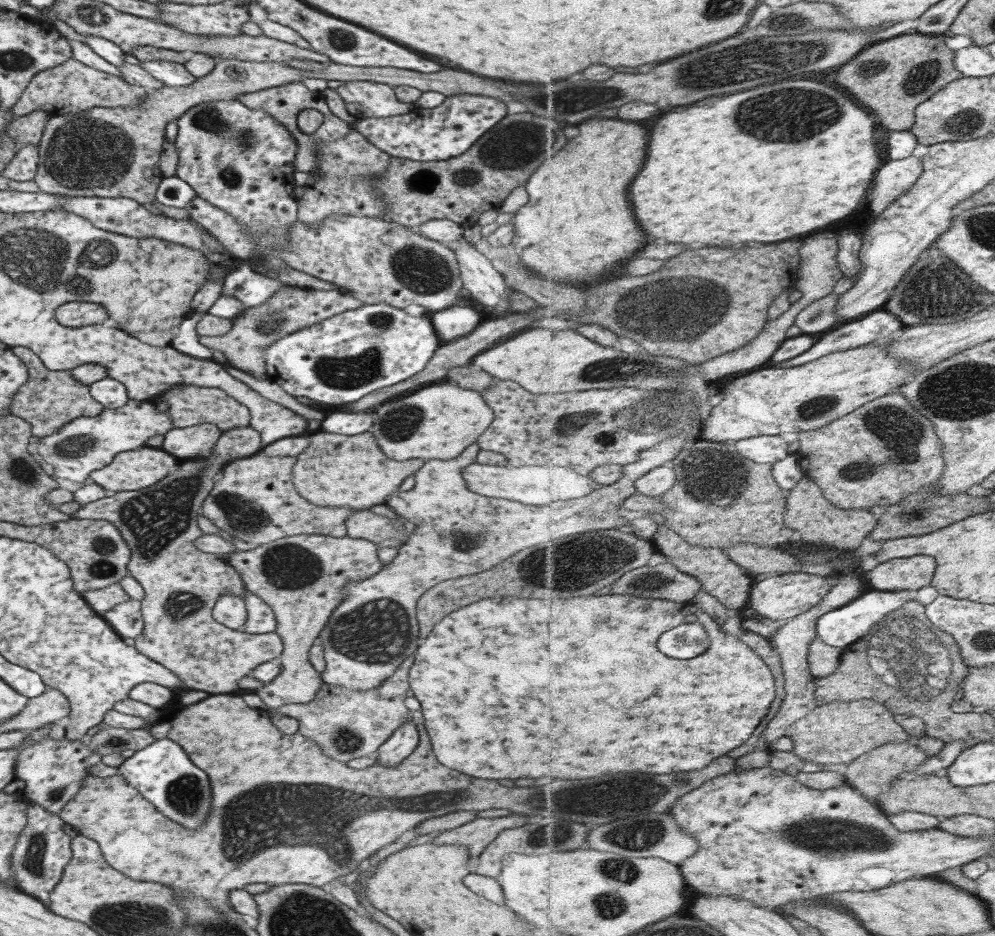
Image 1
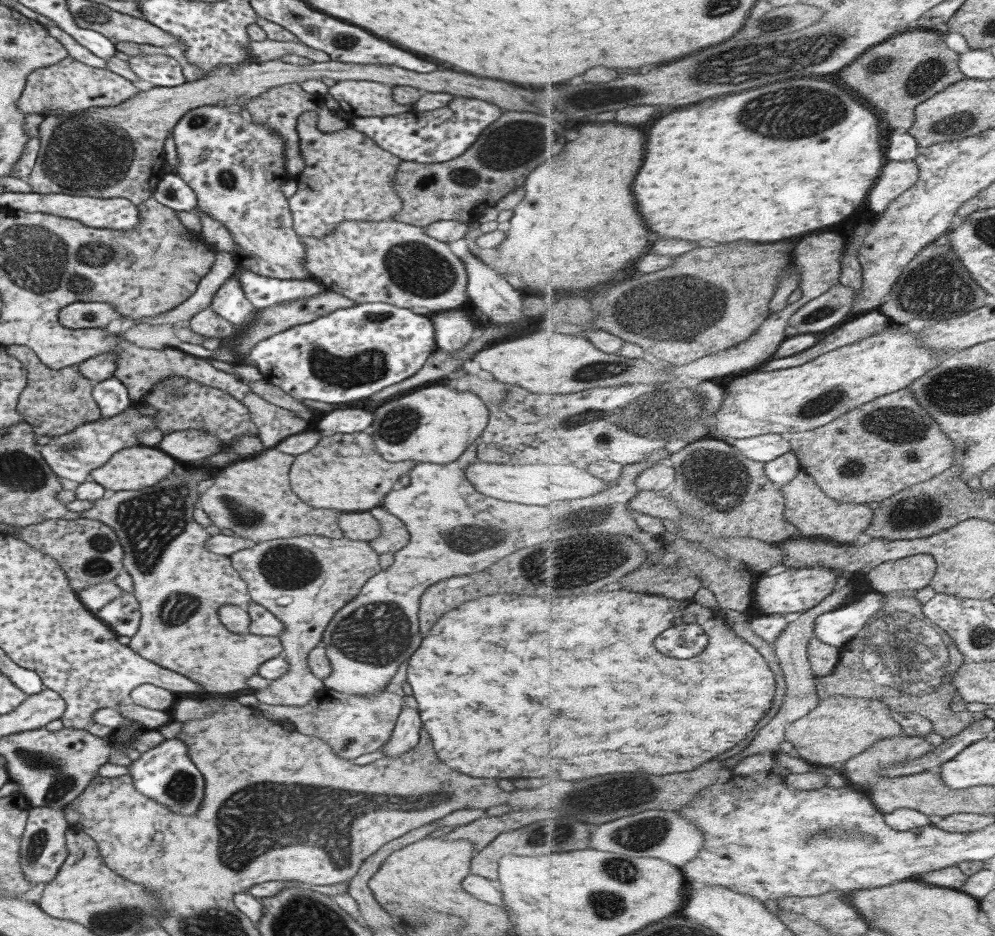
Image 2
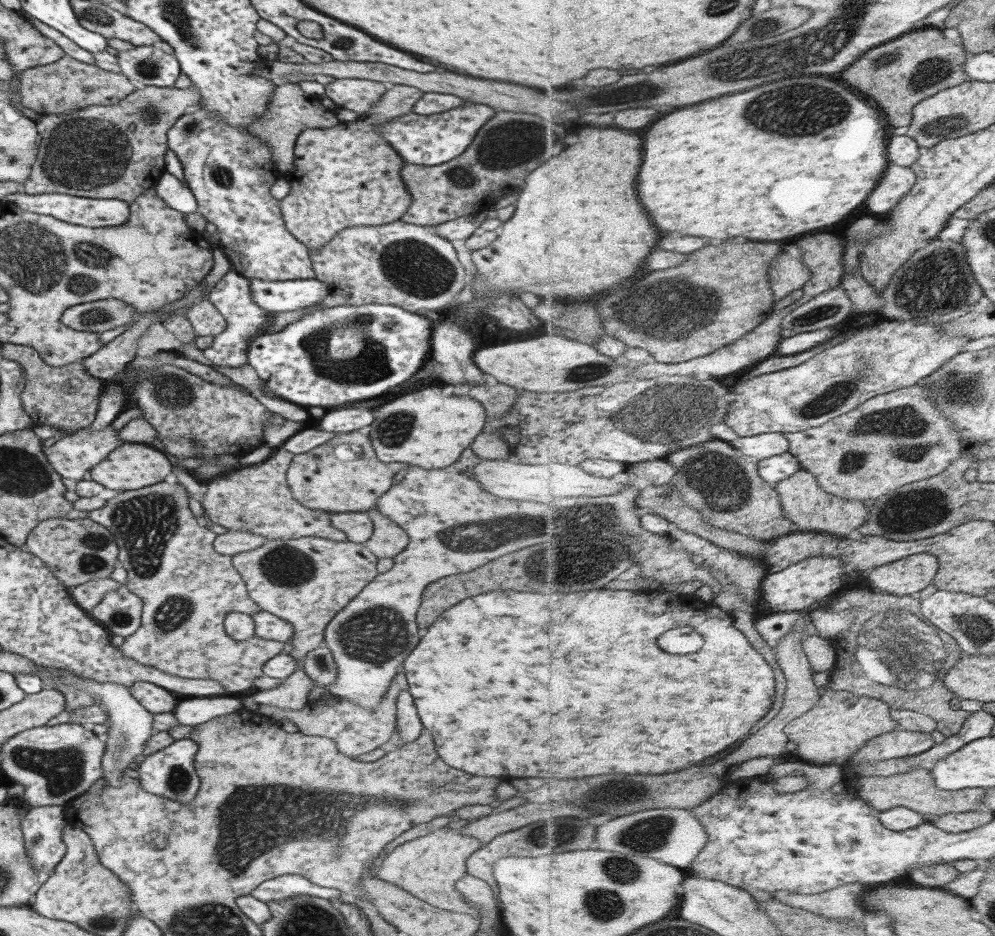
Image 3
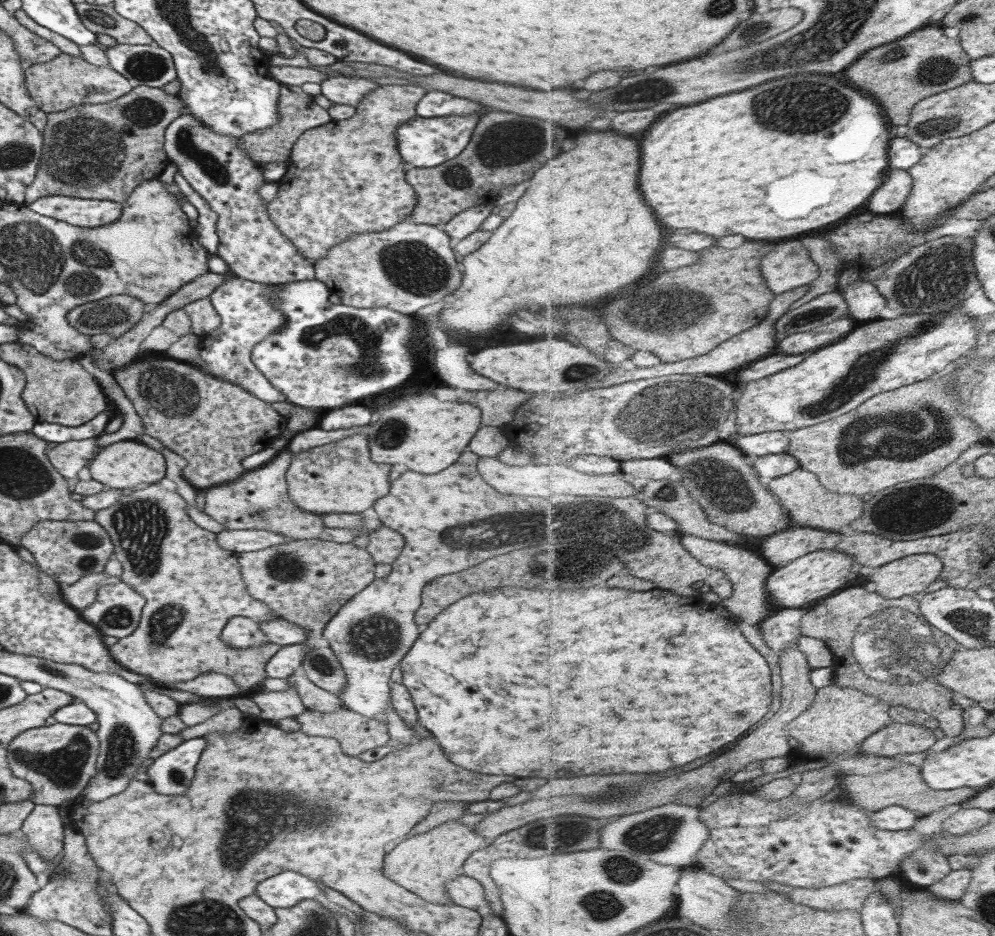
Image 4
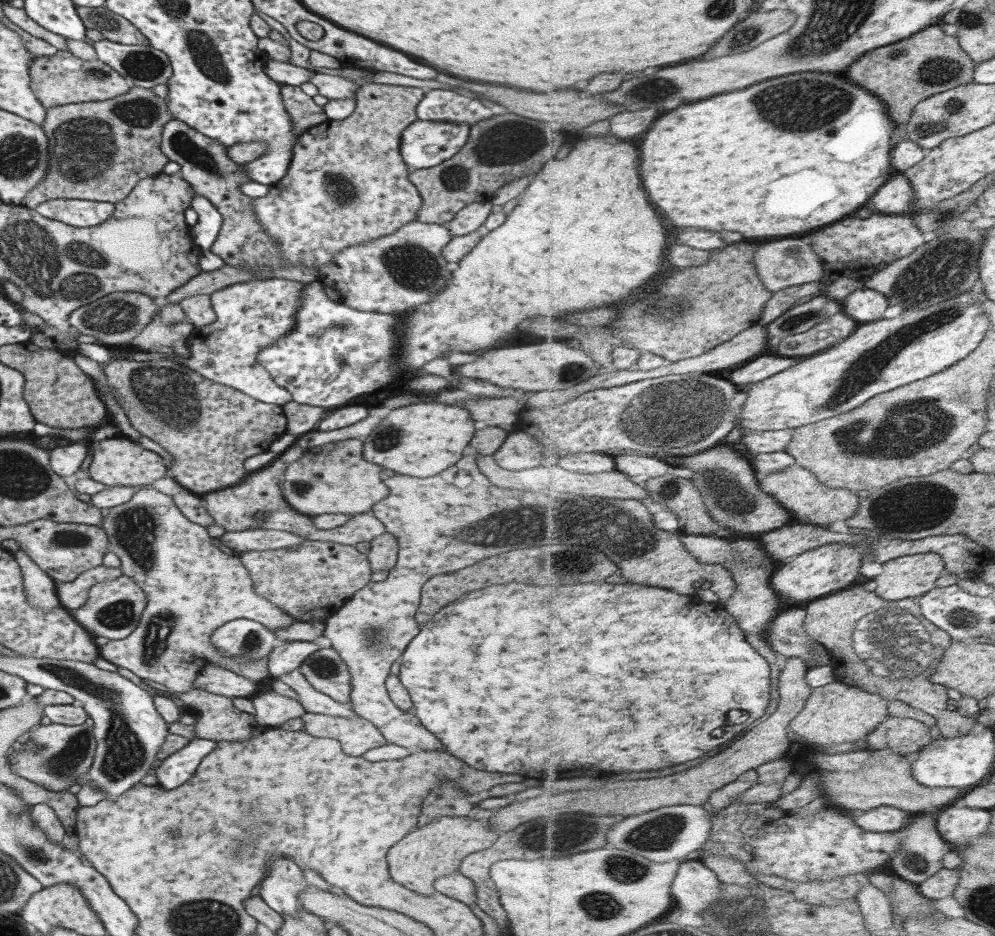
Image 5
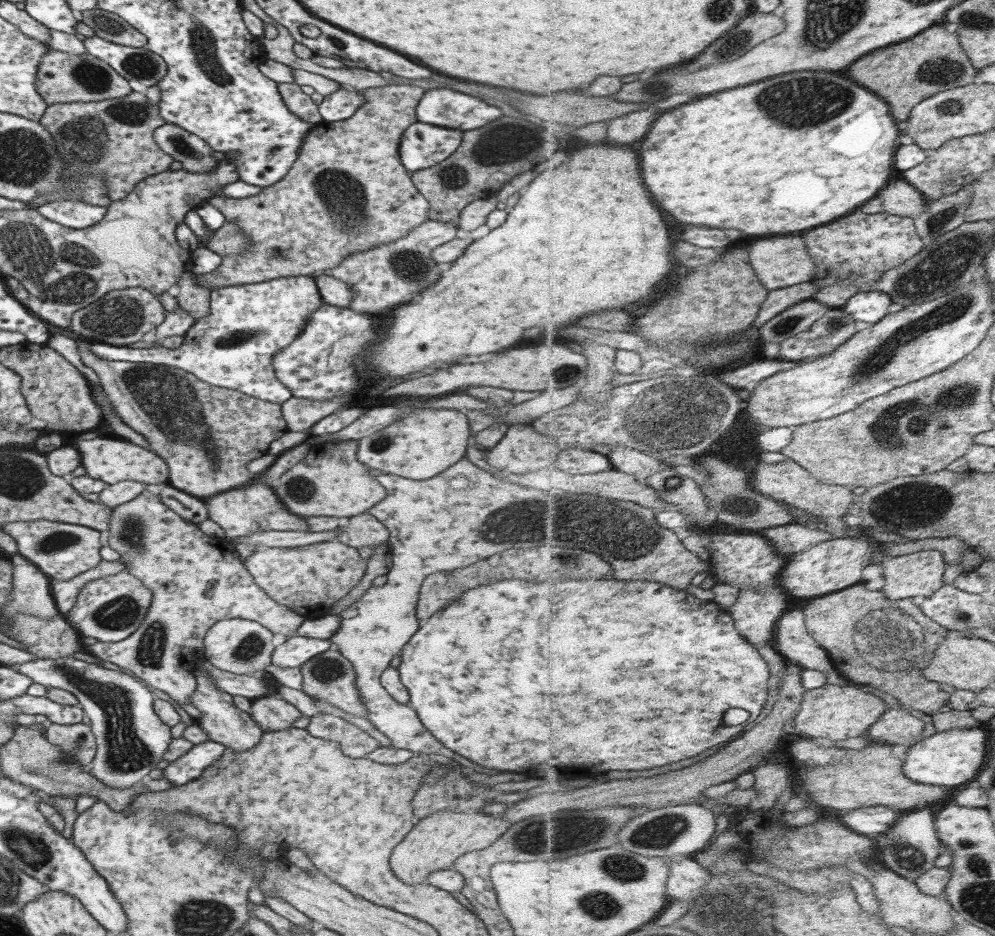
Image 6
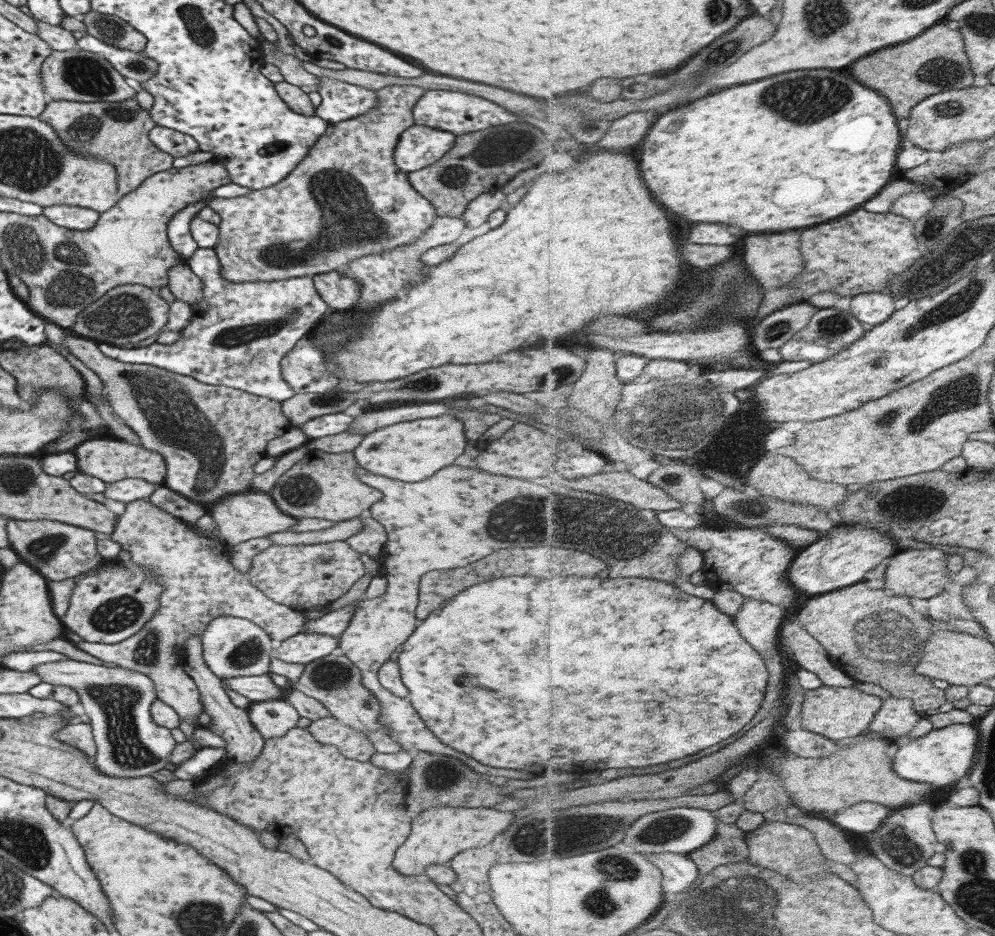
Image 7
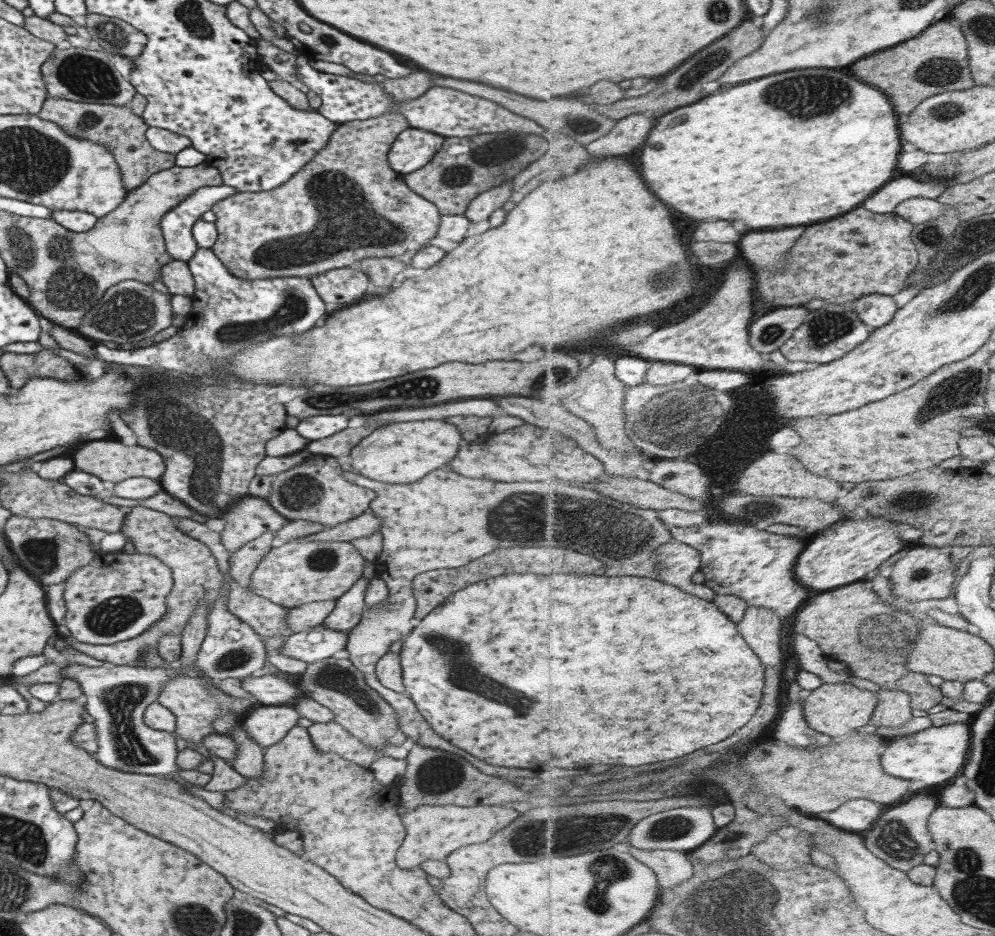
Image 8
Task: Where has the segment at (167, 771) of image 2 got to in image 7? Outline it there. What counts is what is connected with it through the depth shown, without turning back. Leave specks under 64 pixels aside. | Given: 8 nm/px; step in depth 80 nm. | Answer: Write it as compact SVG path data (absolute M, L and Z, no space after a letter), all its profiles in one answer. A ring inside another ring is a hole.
M202 747L195 751L193 758L189 758L183 764L177 765L172 773L177 780L189 781L194 777L209 773L213 768L222 763L225 757L225 750Z

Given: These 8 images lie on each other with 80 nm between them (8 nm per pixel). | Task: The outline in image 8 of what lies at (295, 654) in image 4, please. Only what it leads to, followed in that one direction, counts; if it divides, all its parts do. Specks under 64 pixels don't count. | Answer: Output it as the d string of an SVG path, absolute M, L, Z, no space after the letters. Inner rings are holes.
M318 625L306 632L287 636L278 654L307 664L333 657L335 652L345 648L345 644L347 644L347 632L333 631Z

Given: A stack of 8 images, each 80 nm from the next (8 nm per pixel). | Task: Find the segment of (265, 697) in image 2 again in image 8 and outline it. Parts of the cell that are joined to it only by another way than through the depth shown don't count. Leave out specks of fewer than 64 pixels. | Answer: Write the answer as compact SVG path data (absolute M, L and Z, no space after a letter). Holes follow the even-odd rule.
M293 540L273 545L250 574L250 588L257 596L284 608L307 602L336 600L361 578L364 558L350 542ZM261 705L253 707L242 719L245 732L261 748L280 741L295 726L298 712L289 705Z

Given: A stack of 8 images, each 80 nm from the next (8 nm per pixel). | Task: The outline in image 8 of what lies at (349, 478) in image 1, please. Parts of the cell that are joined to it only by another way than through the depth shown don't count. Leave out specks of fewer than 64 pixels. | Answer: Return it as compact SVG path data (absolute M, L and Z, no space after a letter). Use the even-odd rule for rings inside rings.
M312 455L301 464L277 473L267 500L275 512L289 521L311 521L329 528L368 510L375 495L371 489L345 480L344 471L335 457Z

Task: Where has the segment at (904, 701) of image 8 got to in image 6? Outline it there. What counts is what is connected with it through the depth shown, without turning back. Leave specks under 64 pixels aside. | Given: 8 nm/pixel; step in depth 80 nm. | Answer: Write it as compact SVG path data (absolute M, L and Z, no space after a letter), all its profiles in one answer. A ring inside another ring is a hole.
M905 706L890 708L869 730L871 742L882 744L903 744L912 746L923 739L925 723L908 713Z

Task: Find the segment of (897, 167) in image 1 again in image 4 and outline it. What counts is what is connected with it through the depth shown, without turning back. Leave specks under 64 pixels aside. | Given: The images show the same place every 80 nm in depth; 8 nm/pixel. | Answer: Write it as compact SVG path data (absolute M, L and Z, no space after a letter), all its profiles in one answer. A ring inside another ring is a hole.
M891 170L881 190L877 190L877 194L869 200L869 210L875 215L896 215L905 205L913 187L914 178L907 170Z

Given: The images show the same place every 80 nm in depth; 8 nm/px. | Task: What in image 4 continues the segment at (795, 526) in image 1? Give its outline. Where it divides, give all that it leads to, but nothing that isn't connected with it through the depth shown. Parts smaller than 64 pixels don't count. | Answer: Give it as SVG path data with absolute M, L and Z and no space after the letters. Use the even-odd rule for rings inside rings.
M803 467L791 474L772 480L768 487L778 496L787 514L796 525L811 527L837 533L849 529L849 524L859 520L865 512L865 501L857 494L839 494L829 491L820 481L818 475Z

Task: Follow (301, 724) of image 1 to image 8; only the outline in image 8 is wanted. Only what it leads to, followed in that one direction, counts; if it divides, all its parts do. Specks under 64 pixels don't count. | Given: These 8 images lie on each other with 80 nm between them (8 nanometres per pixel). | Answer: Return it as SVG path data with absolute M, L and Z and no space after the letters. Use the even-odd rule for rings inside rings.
M335 721L312 723L306 731L313 748L321 754L327 754L327 752L337 754L343 760L366 769L378 756L371 748L365 748L366 744Z

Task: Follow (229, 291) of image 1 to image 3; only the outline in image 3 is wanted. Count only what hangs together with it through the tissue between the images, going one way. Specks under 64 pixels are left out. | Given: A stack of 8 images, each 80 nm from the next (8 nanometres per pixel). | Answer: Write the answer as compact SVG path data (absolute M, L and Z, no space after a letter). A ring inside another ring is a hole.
M315 279L285 280L283 282L263 282L249 280L252 301L267 312L309 309L310 314L302 314L298 320L285 326L277 333L257 336L248 344L246 364L257 373L262 384L280 395L285 401L303 408L320 406L325 410L345 402L357 402L381 396L385 390L405 382L421 366L425 354L430 350L433 318L417 315L398 306L364 304L320 308L318 302L324 298L327 286Z

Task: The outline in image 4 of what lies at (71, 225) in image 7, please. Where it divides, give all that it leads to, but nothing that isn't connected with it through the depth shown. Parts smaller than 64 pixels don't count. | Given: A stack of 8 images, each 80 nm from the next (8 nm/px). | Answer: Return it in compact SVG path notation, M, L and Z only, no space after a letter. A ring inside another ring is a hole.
M64 195L37 198L25 205L44 217L54 218L81 228L95 228L115 222L121 216L121 204L104 199L69 198Z

